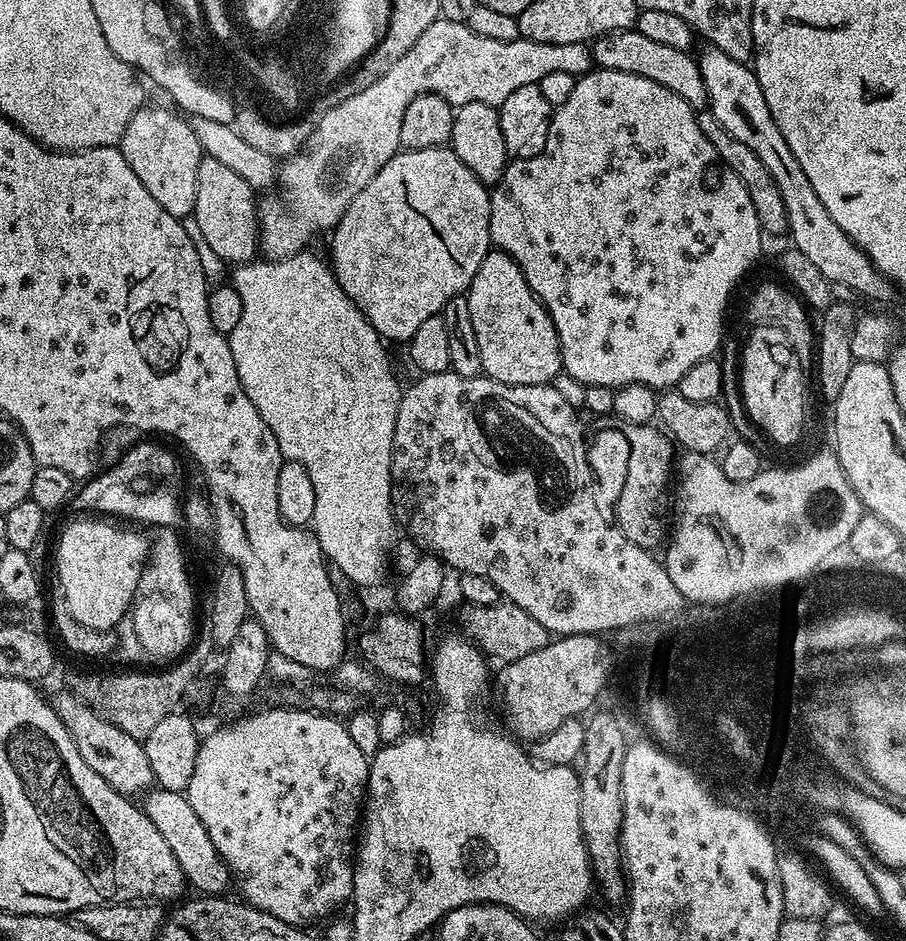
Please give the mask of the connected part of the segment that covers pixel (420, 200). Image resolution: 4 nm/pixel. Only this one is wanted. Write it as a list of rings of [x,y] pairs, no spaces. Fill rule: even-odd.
[[[445,146],[397,152],[390,158],[390,162],[386,162],[386,166],[382,166],[382,170],[378,170],[378,174],[374,174],[374,178],[370,178],[370,182],[364,187],[362,194],[358,194],[358,198],[354,198],[354,202],[350,202],[350,206],[346,206],[346,214],[342,214],[342,218],[330,232],[330,237],[332,236],[330,267],[336,275],[336,281],[350,298],[350,302],[354,302],[354,306],[358,306],[358,310],[362,310],[362,314],[368,319],[370,326],[374,326],[376,333],[385,341],[408,341],[417,332],[418,326],[422,326],[422,322],[426,322],[426,318],[439,316],[443,313],[446,302],[450,302],[450,298],[467,293],[474,274],[478,274],[478,266],[482,266],[482,258],[486,258],[486,254],[492,248],[492,239],[490,238],[491,201],[489,185],[483,184],[472,173],[470,166],[466,166],[466,162],[462,162],[462,158],[458,158],[458,154],[454,154],[451,147]]]

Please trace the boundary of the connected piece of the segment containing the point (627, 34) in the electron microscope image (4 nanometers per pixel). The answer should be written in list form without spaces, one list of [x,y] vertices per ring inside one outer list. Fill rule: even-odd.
[[[635,30],[611,32],[599,36],[591,41],[590,51],[596,68],[622,70],[626,74],[638,74],[642,78],[650,78],[650,82],[658,82],[658,86],[674,90],[674,94],[678,94],[678,98],[685,100],[691,108],[697,110],[708,108],[704,79],[700,73],[697,57],[691,51],[674,50],[674,46],[653,42],[651,38],[646,38]]]

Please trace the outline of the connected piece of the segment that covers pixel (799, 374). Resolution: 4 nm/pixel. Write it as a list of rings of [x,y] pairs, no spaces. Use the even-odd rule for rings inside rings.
[[[757,324],[751,329],[752,333],[748,336],[748,341],[744,344],[744,353],[740,356],[740,396],[744,399],[744,408],[748,411],[748,416],[773,440],[776,444],[796,444],[800,440],[800,435],[804,432],[804,419],[808,416],[808,392],[804,389],[804,372],[805,365],[798,362],[798,358],[794,354],[794,350],[790,346],[790,342],[786,338],[784,331],[773,324]]]

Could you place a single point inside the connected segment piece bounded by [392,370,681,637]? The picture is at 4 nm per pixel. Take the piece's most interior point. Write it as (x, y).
(476, 481)

